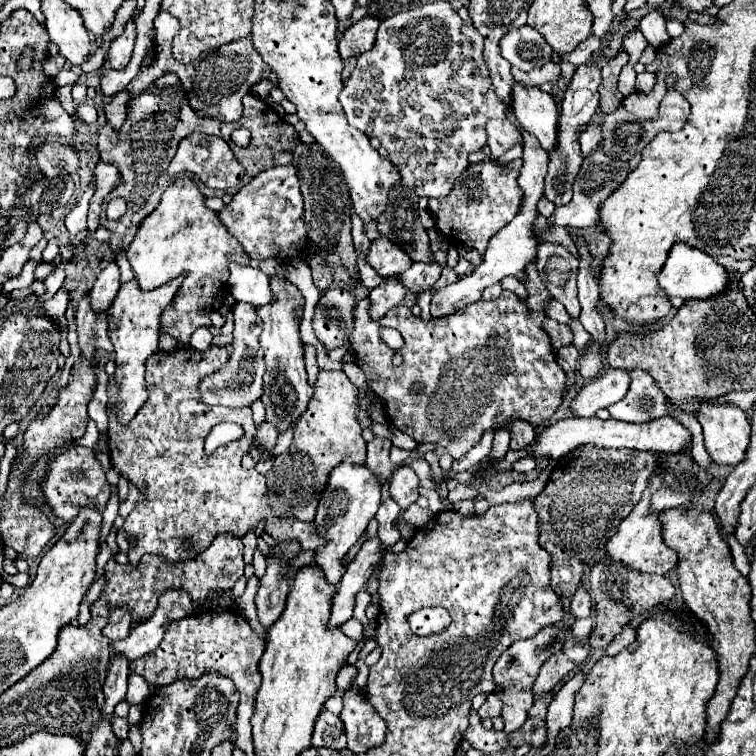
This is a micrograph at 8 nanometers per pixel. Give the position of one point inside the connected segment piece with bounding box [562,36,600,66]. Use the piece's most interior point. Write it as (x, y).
(586, 49)

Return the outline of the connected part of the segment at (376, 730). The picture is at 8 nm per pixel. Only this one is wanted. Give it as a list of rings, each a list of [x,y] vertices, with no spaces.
[[[352,690],[344,692],[344,710],[340,718],[346,728],[348,750],[360,754],[384,742],[384,734],[388,732],[384,720],[380,718],[380,714],[376,714],[376,710],[372,710],[370,702],[360,694]]]

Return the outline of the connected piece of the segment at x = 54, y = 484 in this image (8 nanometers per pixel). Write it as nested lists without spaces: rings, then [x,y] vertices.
[[[68,446],[60,454],[50,458],[46,476],[40,482],[40,490],[54,516],[64,524],[72,522],[78,516],[80,508],[104,508],[110,498],[110,486],[106,482],[104,470],[100,468],[100,462],[94,456],[94,450],[84,446]]]

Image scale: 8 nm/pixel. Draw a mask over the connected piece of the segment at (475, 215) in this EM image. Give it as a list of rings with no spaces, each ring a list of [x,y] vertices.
[[[494,158],[468,164],[468,170],[460,178],[456,178],[456,186],[452,188],[452,194],[444,198],[428,200],[428,210],[432,212],[436,226],[440,228],[444,238],[448,242],[450,238],[454,238],[458,244],[474,248],[480,254],[484,254],[492,234],[496,234],[502,226],[506,226],[520,208],[522,190],[516,178],[518,172],[508,170],[508,166],[502,166]]]

